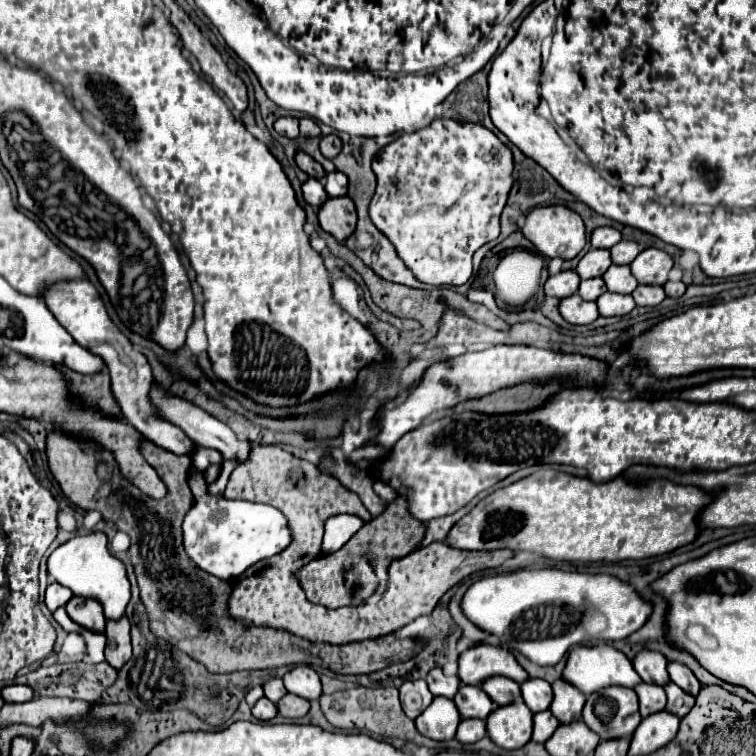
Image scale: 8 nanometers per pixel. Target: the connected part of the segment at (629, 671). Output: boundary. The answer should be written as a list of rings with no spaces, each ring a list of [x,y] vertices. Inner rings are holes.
[[[600,642],[596,646],[576,646],[566,660],[566,668],[562,674],[564,680],[568,680],[570,684],[574,684],[576,688],[580,688],[586,696],[590,696],[592,692],[606,688],[606,686],[626,686],[626,688],[634,688],[636,684],[640,684],[640,676],[636,674],[632,662],[626,658],[626,654],[620,654],[620,650]]]

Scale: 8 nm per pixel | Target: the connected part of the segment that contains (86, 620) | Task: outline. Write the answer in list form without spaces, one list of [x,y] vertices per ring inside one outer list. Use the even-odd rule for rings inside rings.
[[[72,596],[72,600],[66,604],[66,612],[80,626],[94,630],[94,632],[104,632],[106,618],[104,618],[100,602],[96,602],[94,598]]]

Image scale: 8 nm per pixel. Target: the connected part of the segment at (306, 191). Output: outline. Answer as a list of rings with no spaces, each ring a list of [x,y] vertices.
[[[308,178],[308,180],[302,184],[302,196],[304,196],[304,200],[306,200],[310,206],[314,206],[314,208],[320,208],[320,206],[324,204],[324,200],[328,198],[322,182],[316,180],[316,178]]]

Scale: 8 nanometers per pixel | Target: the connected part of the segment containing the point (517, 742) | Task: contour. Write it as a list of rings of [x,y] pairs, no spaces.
[[[516,700],[508,706],[498,706],[486,718],[488,736],[500,748],[522,748],[532,738],[532,712],[524,706],[524,700]]]

